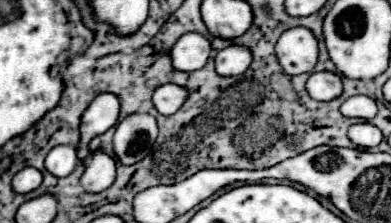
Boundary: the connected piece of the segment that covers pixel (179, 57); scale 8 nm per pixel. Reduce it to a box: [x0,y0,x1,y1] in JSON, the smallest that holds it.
[170,32,212,72]

